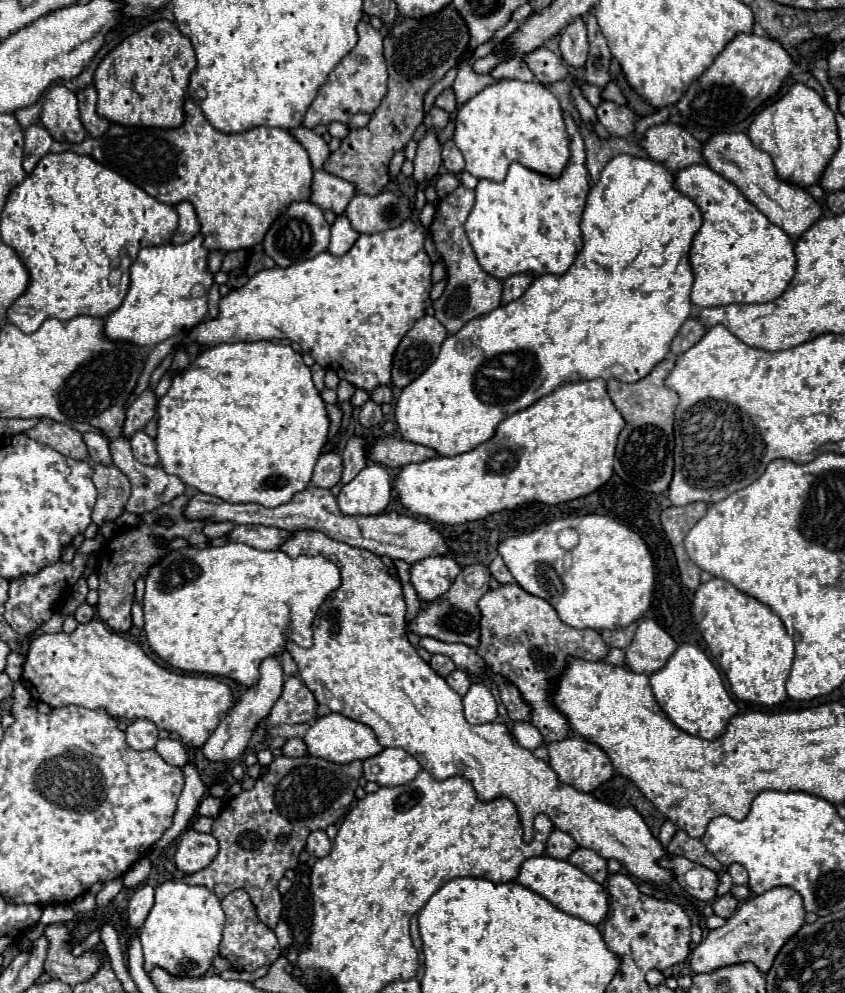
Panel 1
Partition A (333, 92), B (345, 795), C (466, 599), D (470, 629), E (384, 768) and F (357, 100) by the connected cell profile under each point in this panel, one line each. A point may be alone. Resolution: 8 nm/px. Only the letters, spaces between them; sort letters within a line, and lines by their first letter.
A F
B
C D
E

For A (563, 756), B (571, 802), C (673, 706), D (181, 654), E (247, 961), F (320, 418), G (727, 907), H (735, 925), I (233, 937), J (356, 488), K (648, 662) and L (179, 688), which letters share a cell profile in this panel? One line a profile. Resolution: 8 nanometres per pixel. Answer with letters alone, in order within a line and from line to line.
A
B
C
D
E I
F
G
H
J
K
L

